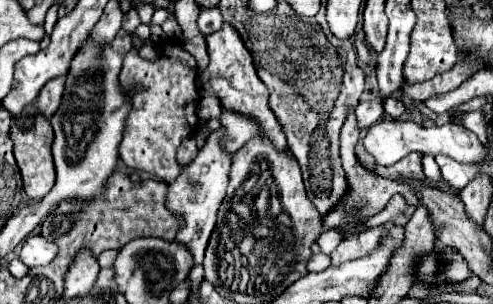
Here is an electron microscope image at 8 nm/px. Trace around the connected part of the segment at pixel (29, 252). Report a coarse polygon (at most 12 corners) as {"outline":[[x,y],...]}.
{"outline":[[42,235],[22,243],[20,261],[28,267],[46,265],[56,255],[56,245]]}

